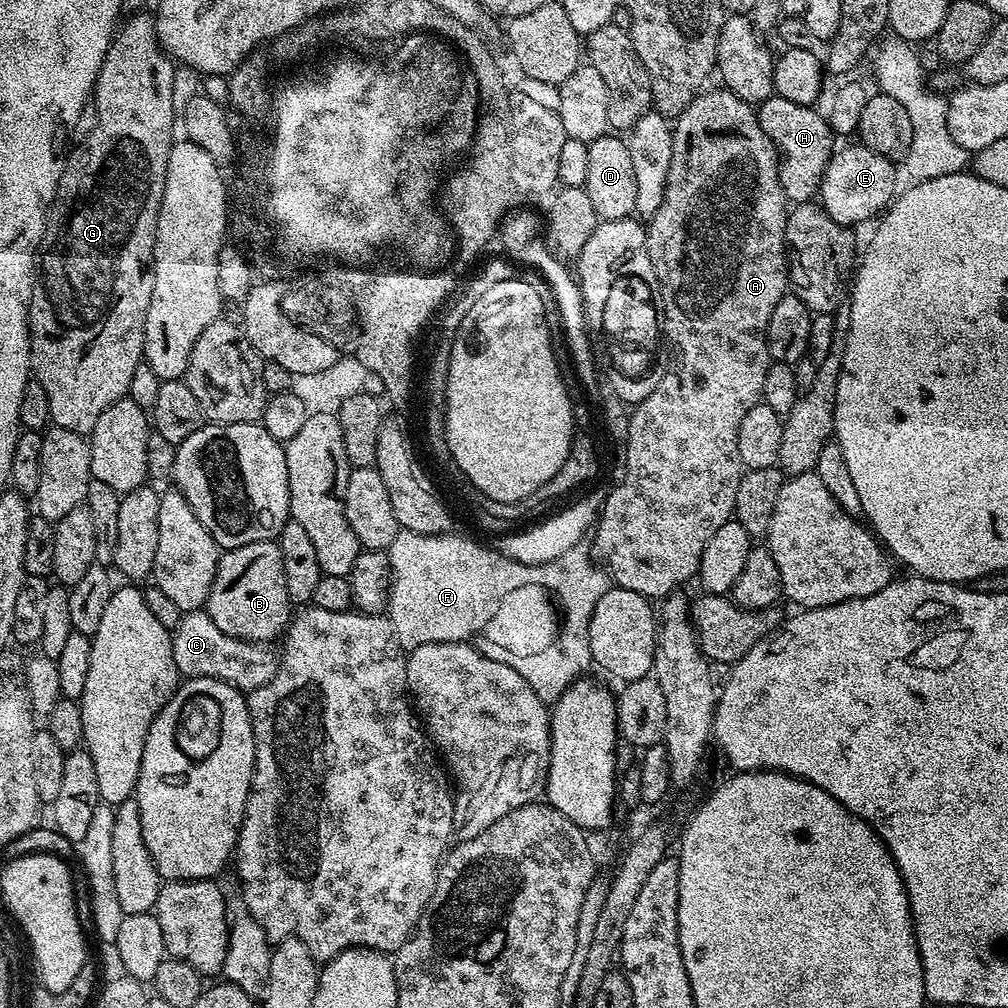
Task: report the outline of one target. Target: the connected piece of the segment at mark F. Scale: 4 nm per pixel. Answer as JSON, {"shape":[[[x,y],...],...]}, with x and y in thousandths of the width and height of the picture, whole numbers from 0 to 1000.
{"shape":[[[398,528],[391,534],[391,538],[384,544],[385,557],[389,559],[389,578],[387,580],[387,590],[383,610],[389,616],[393,626],[393,636],[402,645],[408,645],[420,639],[434,639],[435,637],[454,637],[455,639],[467,639],[482,653],[490,653],[490,657],[498,657],[506,661],[506,665],[514,665],[522,677],[526,677],[526,685],[534,688],[534,692],[541,698],[547,700],[559,688],[563,683],[571,675],[580,670],[582,663],[588,662],[587,650],[585,649],[585,609],[589,609],[589,601],[593,593],[605,581],[604,572],[598,563],[593,562],[588,549],[579,545],[579,542],[572,542],[562,546],[556,553],[550,554],[536,561],[520,561],[514,557],[502,554],[498,549],[493,548],[491,543],[475,540],[472,536],[463,536],[460,532],[448,532],[449,530],[438,530],[436,532],[424,532],[414,528]]]}

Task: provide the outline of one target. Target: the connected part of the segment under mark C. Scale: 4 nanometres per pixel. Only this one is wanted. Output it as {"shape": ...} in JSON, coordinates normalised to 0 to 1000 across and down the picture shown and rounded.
{"shape":[[[195,605],[193,607],[182,608],[177,617],[177,621],[170,624],[171,644],[173,645],[173,661],[179,666],[183,673],[212,673],[225,679],[231,679],[239,687],[245,688],[251,687],[256,681],[264,681],[268,673],[272,673],[276,662],[275,648],[270,648],[266,641],[259,641],[254,637],[243,637],[234,635],[231,631],[220,629],[216,621],[208,613],[205,605]]]}

